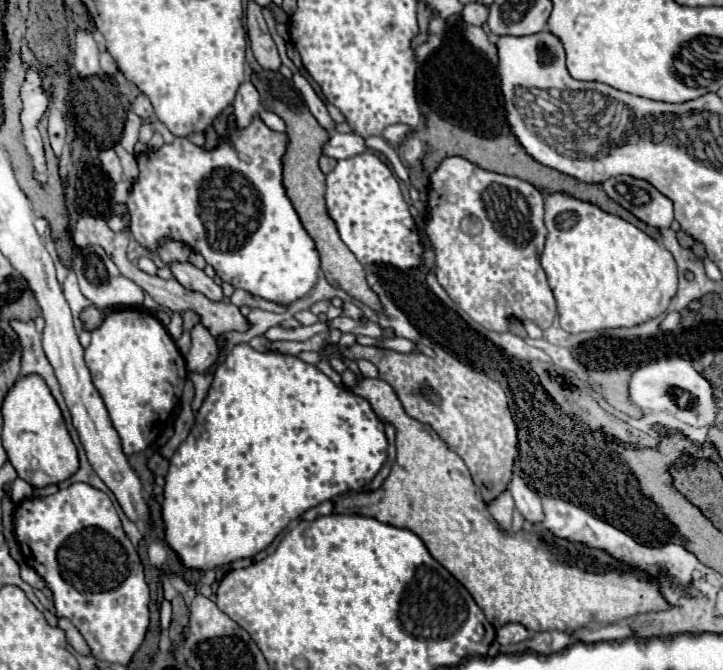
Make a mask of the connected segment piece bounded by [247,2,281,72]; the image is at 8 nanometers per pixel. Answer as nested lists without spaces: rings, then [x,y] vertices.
[[[249,2],[249,6],[247,6],[247,32],[251,38],[251,50],[257,58],[257,62],[265,70],[277,72],[281,68],[281,58],[279,58],[277,46],[269,34],[269,28],[265,24],[263,12],[255,2]]]

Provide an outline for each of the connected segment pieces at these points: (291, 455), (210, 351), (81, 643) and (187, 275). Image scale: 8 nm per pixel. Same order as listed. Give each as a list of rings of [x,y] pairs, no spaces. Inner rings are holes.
[[[239,344],[229,352],[225,362],[217,366],[215,380],[209,388],[209,394],[195,416],[195,426],[193,426],[191,434],[187,436],[187,440],[181,442],[181,446],[177,448],[177,452],[171,458],[171,466],[165,476],[165,488],[163,488],[165,500],[161,504],[161,518],[165,524],[165,540],[171,546],[171,550],[179,556],[181,564],[187,570],[203,570],[205,572],[205,570],[213,570],[213,568],[231,564],[233,560],[251,558],[257,552],[265,550],[273,542],[273,538],[291,520],[295,520],[301,512],[305,512],[325,500],[333,500],[335,496],[339,496],[343,492],[363,490],[375,478],[375,474],[381,470],[385,460],[387,460],[385,430],[367,400],[355,396],[353,392],[349,392],[345,388],[335,386],[313,364],[305,364],[297,356],[287,356],[287,354],[279,354],[279,352],[271,352],[271,350],[257,352],[249,344]]]
[[[195,324],[191,328],[191,350],[185,356],[187,370],[197,374],[207,374],[207,370],[217,362],[219,348],[215,338],[209,334],[209,330],[203,324]]]
[[[57,618],[59,620],[59,628],[63,628],[65,630],[65,634],[67,634],[67,642],[77,650],[77,652],[81,652],[81,654],[89,654],[89,648],[87,648],[87,644],[85,644],[85,640],[83,640],[83,636],[77,632],[77,628],[69,622],[69,620],[65,620],[65,618]]]
[[[185,262],[185,264],[171,264],[171,272],[177,278],[177,282],[189,290],[201,292],[203,296],[207,296],[213,302],[221,302],[223,300],[223,290],[221,286],[215,284],[213,278],[205,276],[203,270],[195,268],[193,264]]]

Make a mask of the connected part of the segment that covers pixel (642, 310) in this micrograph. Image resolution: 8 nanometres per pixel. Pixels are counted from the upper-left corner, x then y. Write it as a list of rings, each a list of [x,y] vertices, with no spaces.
[[[549,194],[545,200],[547,242],[541,254],[541,266],[557,300],[561,328],[567,332],[635,328],[647,320],[661,316],[677,292],[677,268],[673,256],[641,232],[637,226],[607,214],[601,208],[581,202],[567,194]]]

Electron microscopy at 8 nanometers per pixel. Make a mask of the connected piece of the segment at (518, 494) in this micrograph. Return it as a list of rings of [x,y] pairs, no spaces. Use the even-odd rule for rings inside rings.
[[[513,476],[513,480],[509,482],[509,488],[507,488],[513,498],[515,498],[515,506],[517,510],[523,514],[523,518],[527,522],[533,522],[533,524],[539,524],[543,522],[543,506],[541,506],[541,500],[537,496],[535,490],[527,488],[525,480],[519,478],[519,476]]]

